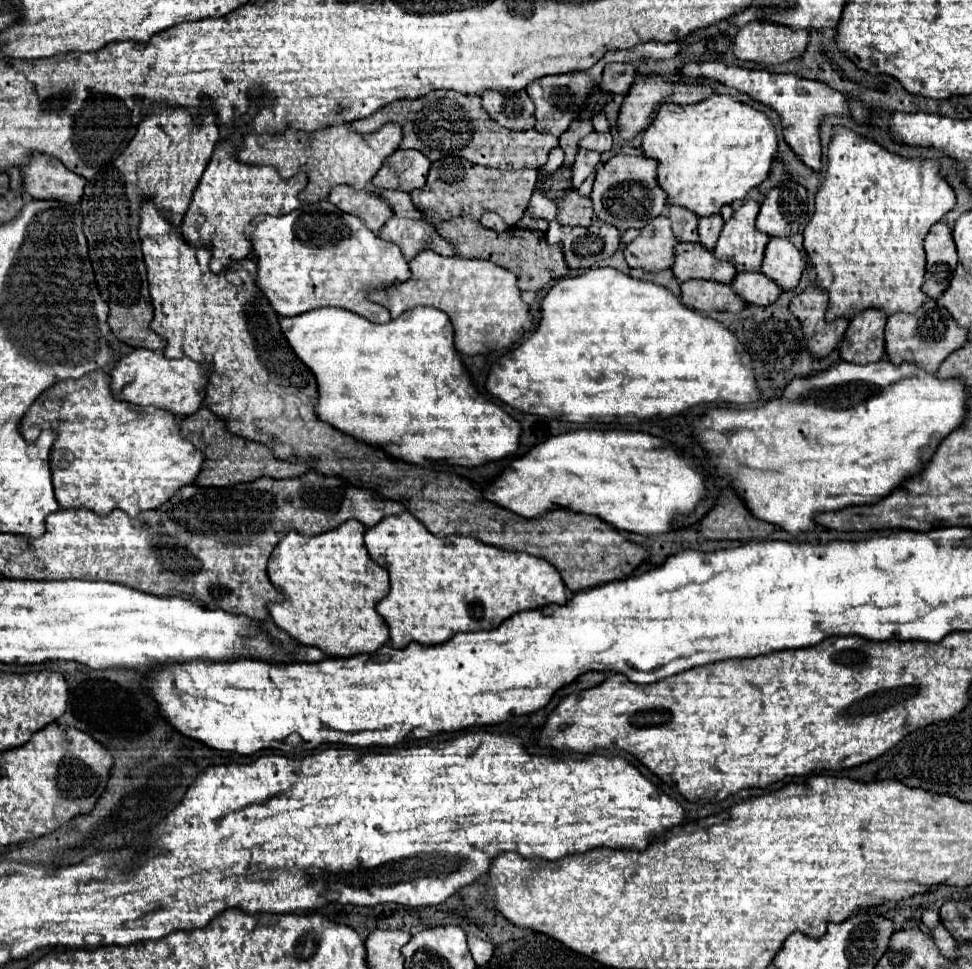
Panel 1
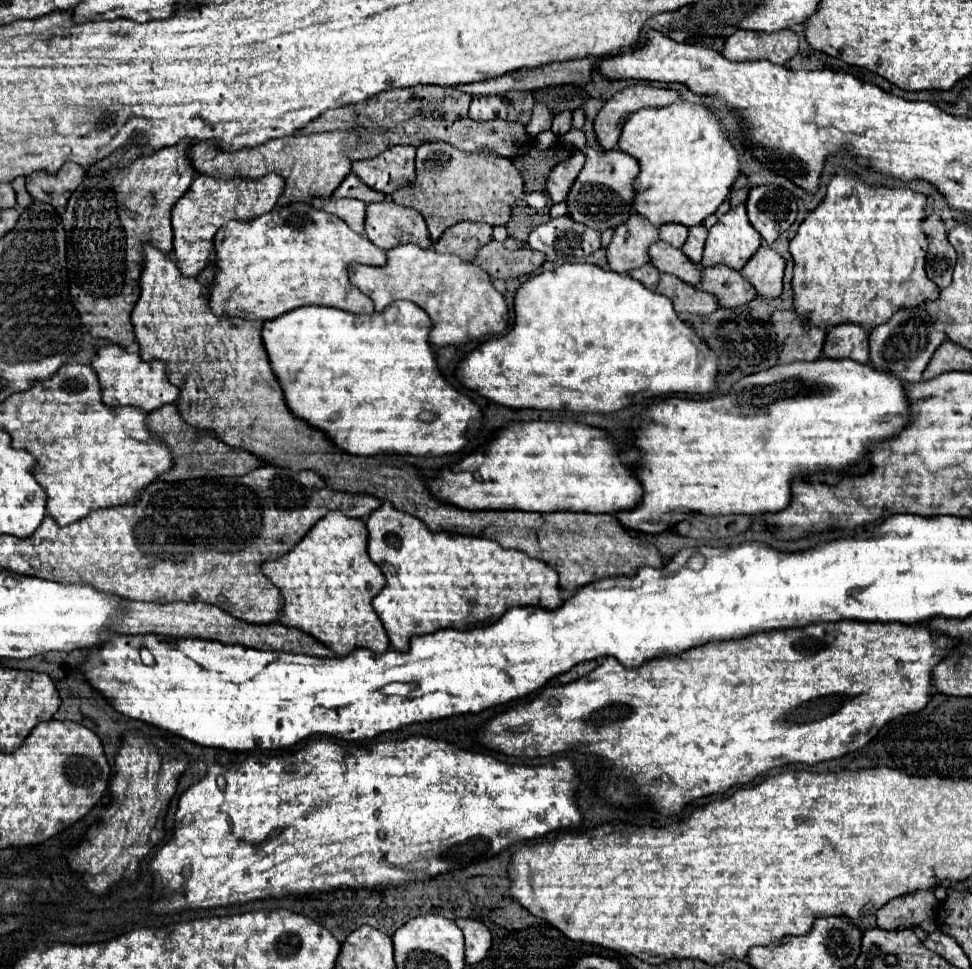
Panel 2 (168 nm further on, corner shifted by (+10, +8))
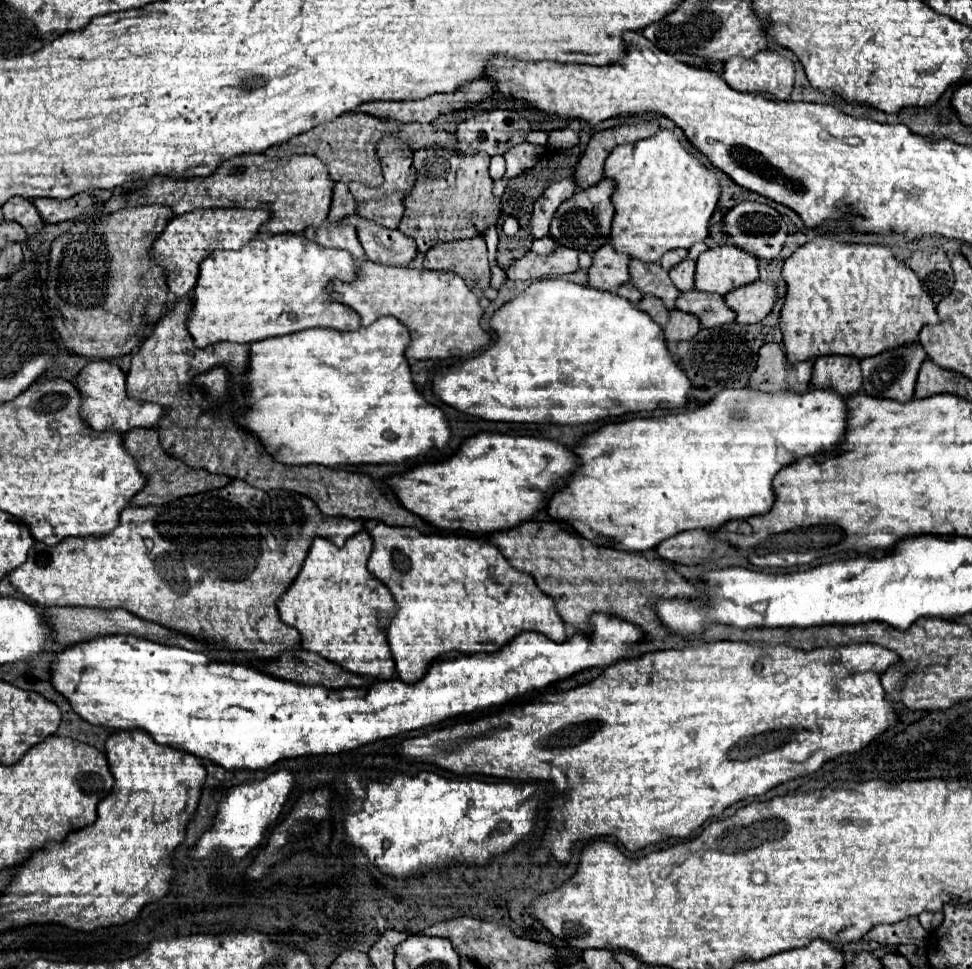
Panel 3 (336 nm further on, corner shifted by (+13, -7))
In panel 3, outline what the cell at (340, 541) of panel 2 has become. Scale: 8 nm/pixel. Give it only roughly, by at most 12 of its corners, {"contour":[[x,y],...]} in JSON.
{"contour":[[367,530],[315,538],[277,602],[303,650],[395,678]]}

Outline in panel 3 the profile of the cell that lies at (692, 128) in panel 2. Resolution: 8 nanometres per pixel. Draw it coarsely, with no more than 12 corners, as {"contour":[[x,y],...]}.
{"contour":[[671,130],[617,146],[609,238],[659,262],[709,236],[719,182]]}

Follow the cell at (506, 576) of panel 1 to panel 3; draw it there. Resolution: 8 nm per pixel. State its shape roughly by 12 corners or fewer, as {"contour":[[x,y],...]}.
{"contour":[[377,524],[401,682],[521,632],[553,600],[493,542]]}

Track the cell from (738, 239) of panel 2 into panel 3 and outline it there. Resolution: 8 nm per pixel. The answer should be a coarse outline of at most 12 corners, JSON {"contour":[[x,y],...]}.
{"contour":[[731,244],[697,258],[695,290],[725,296],[759,278],[757,258]]}

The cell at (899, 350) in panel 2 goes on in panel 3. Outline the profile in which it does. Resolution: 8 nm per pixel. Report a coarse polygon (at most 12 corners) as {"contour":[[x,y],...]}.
{"contour":[[919,344],[861,360],[873,398],[913,400]]}

